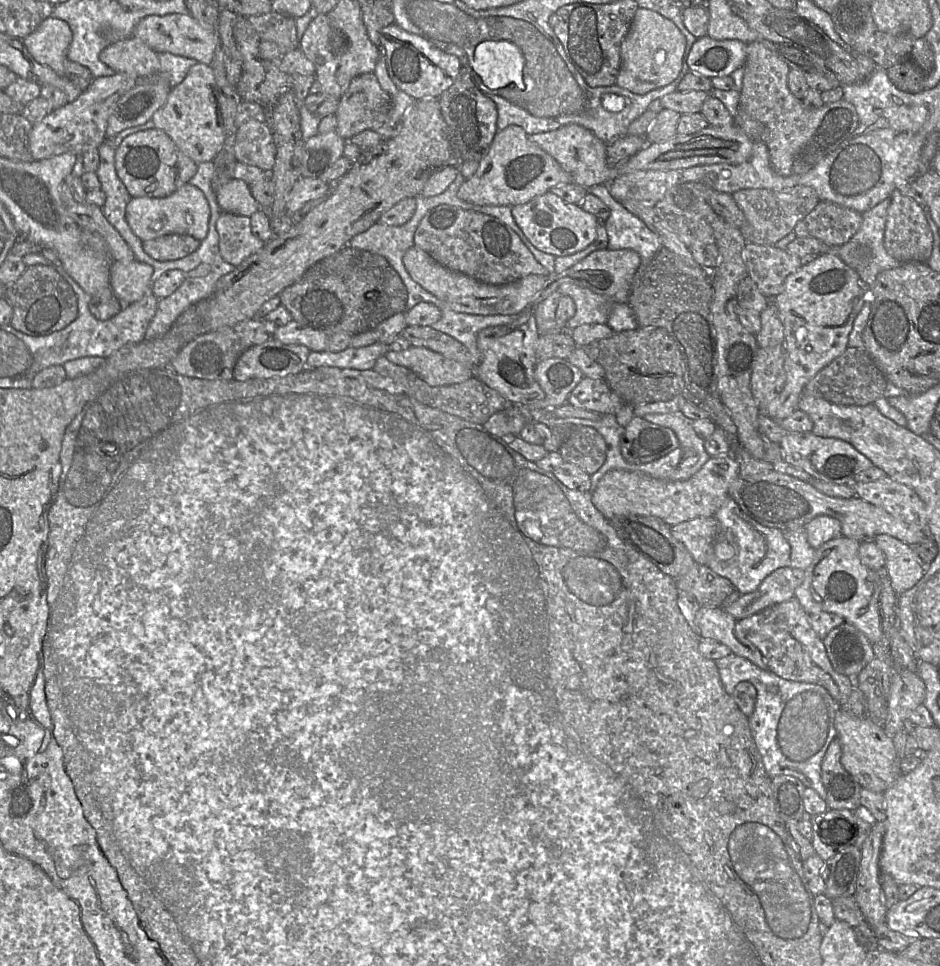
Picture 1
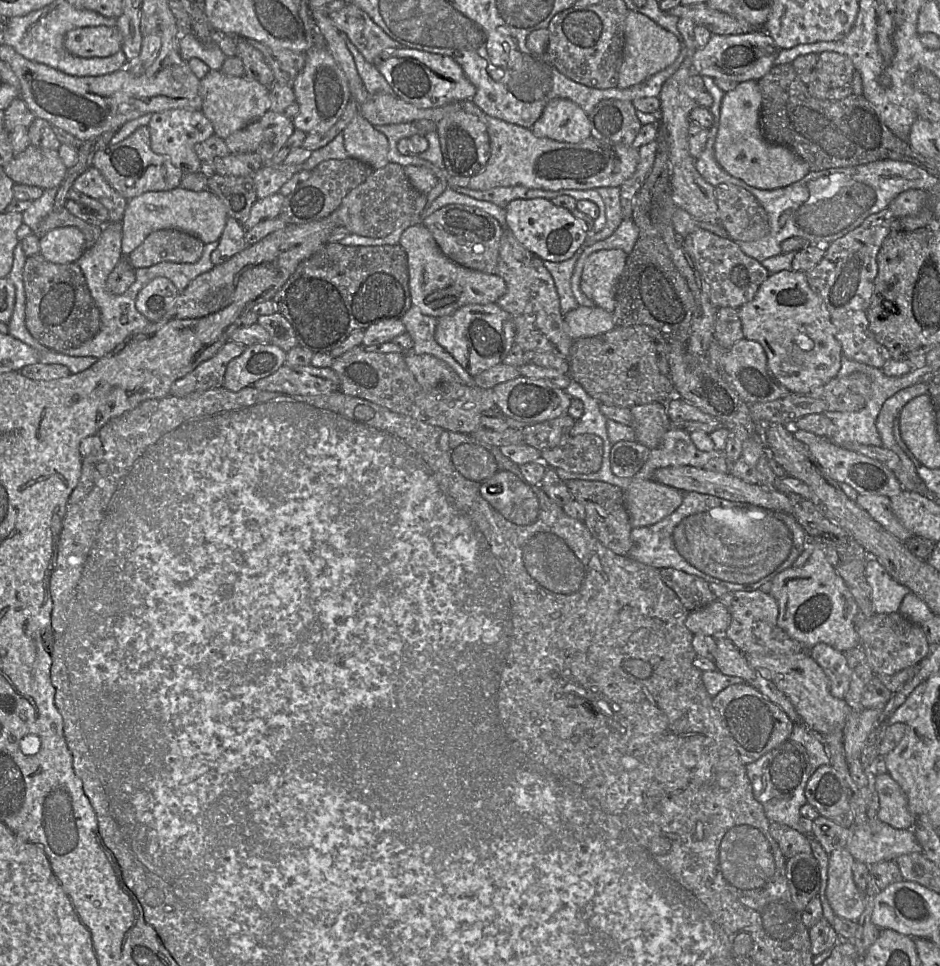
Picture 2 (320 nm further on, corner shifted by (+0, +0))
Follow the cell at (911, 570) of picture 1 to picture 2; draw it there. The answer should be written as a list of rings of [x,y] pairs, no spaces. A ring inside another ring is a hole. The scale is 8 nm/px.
[[[873,557],[865,563],[865,576],[872,591],[875,614],[898,612],[903,598],[911,593],[906,586],[895,581]]]

